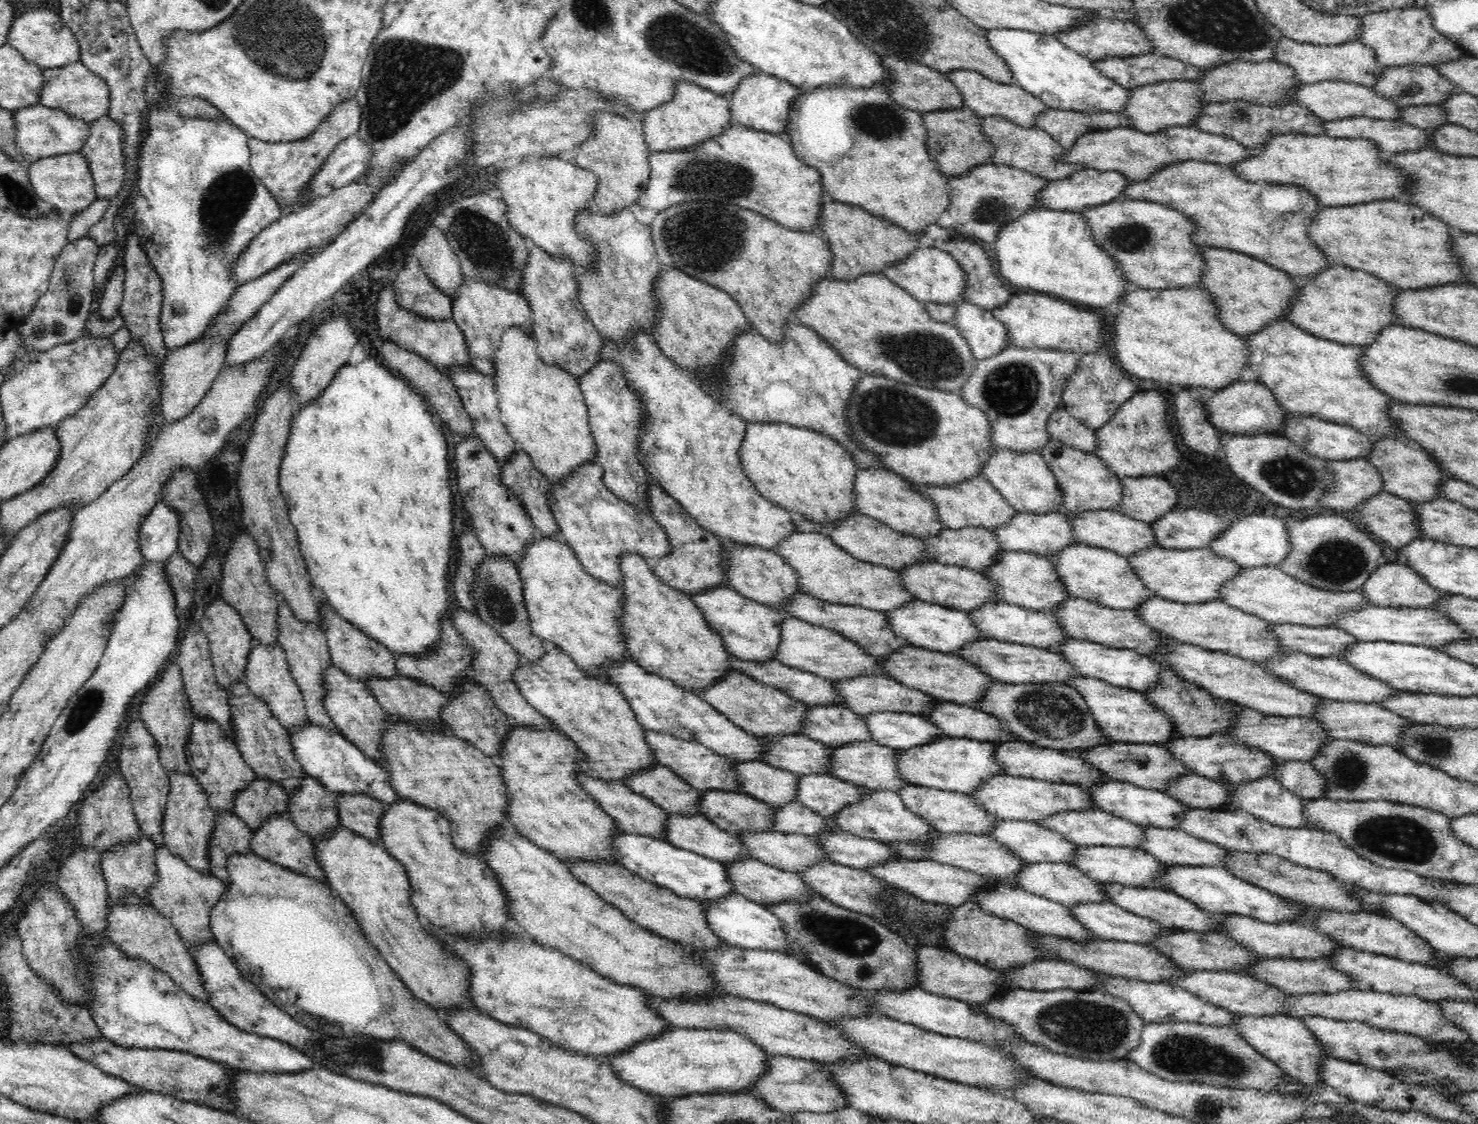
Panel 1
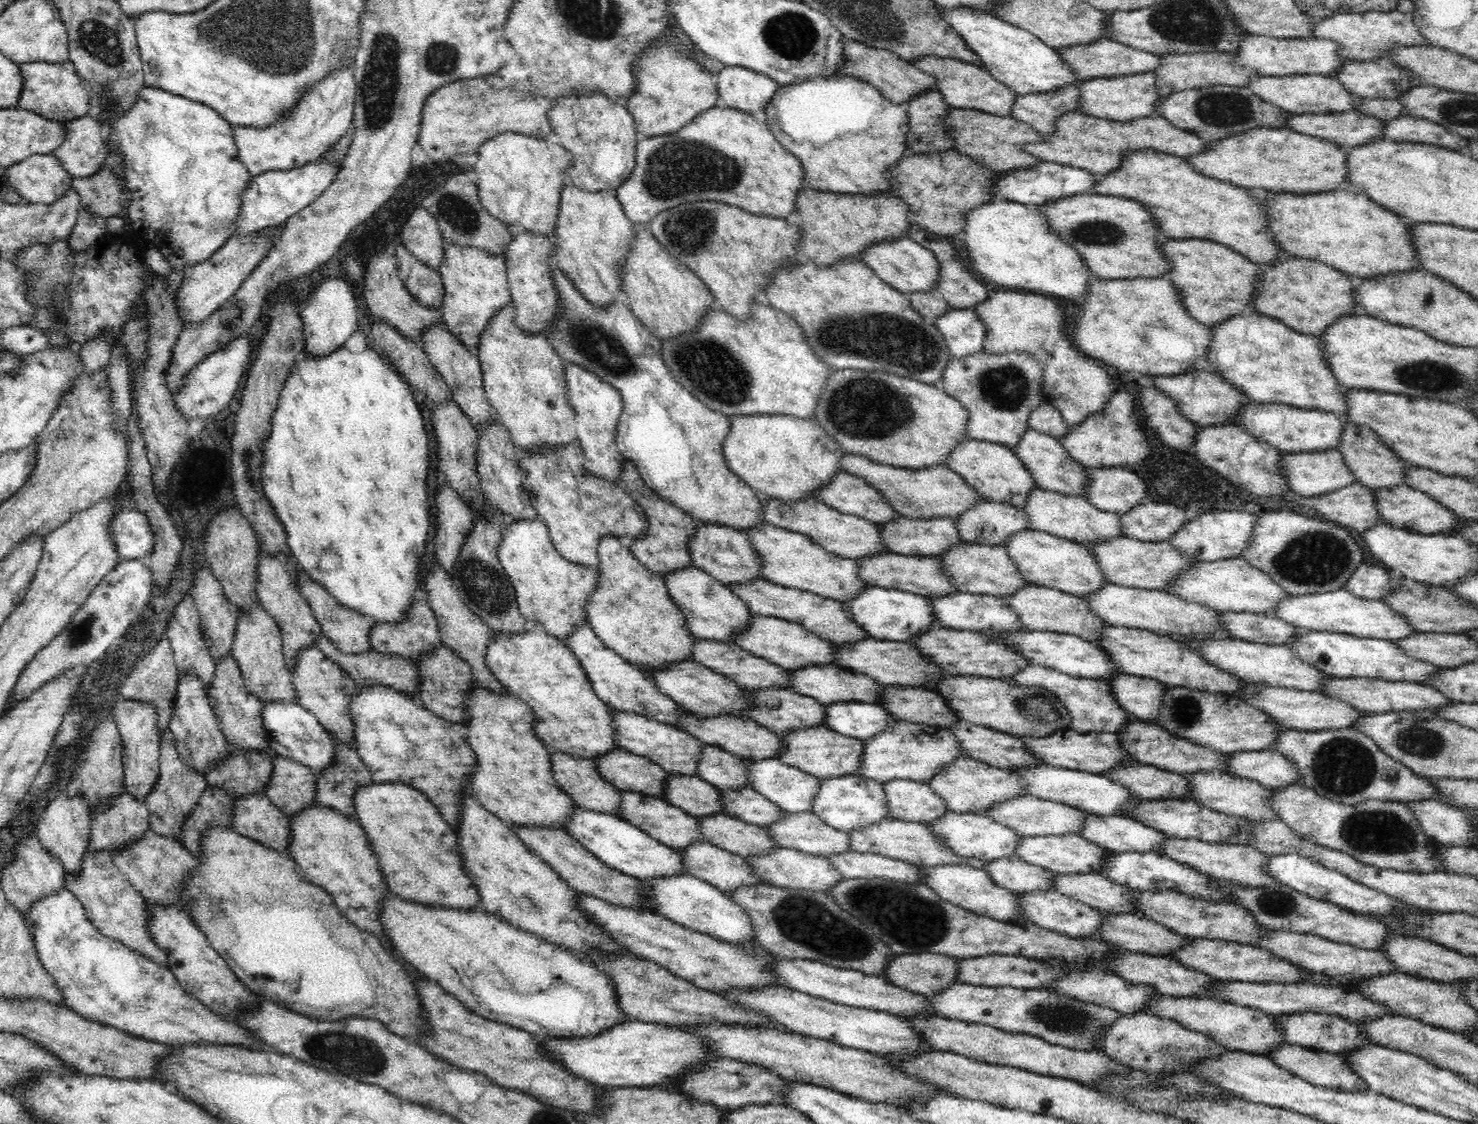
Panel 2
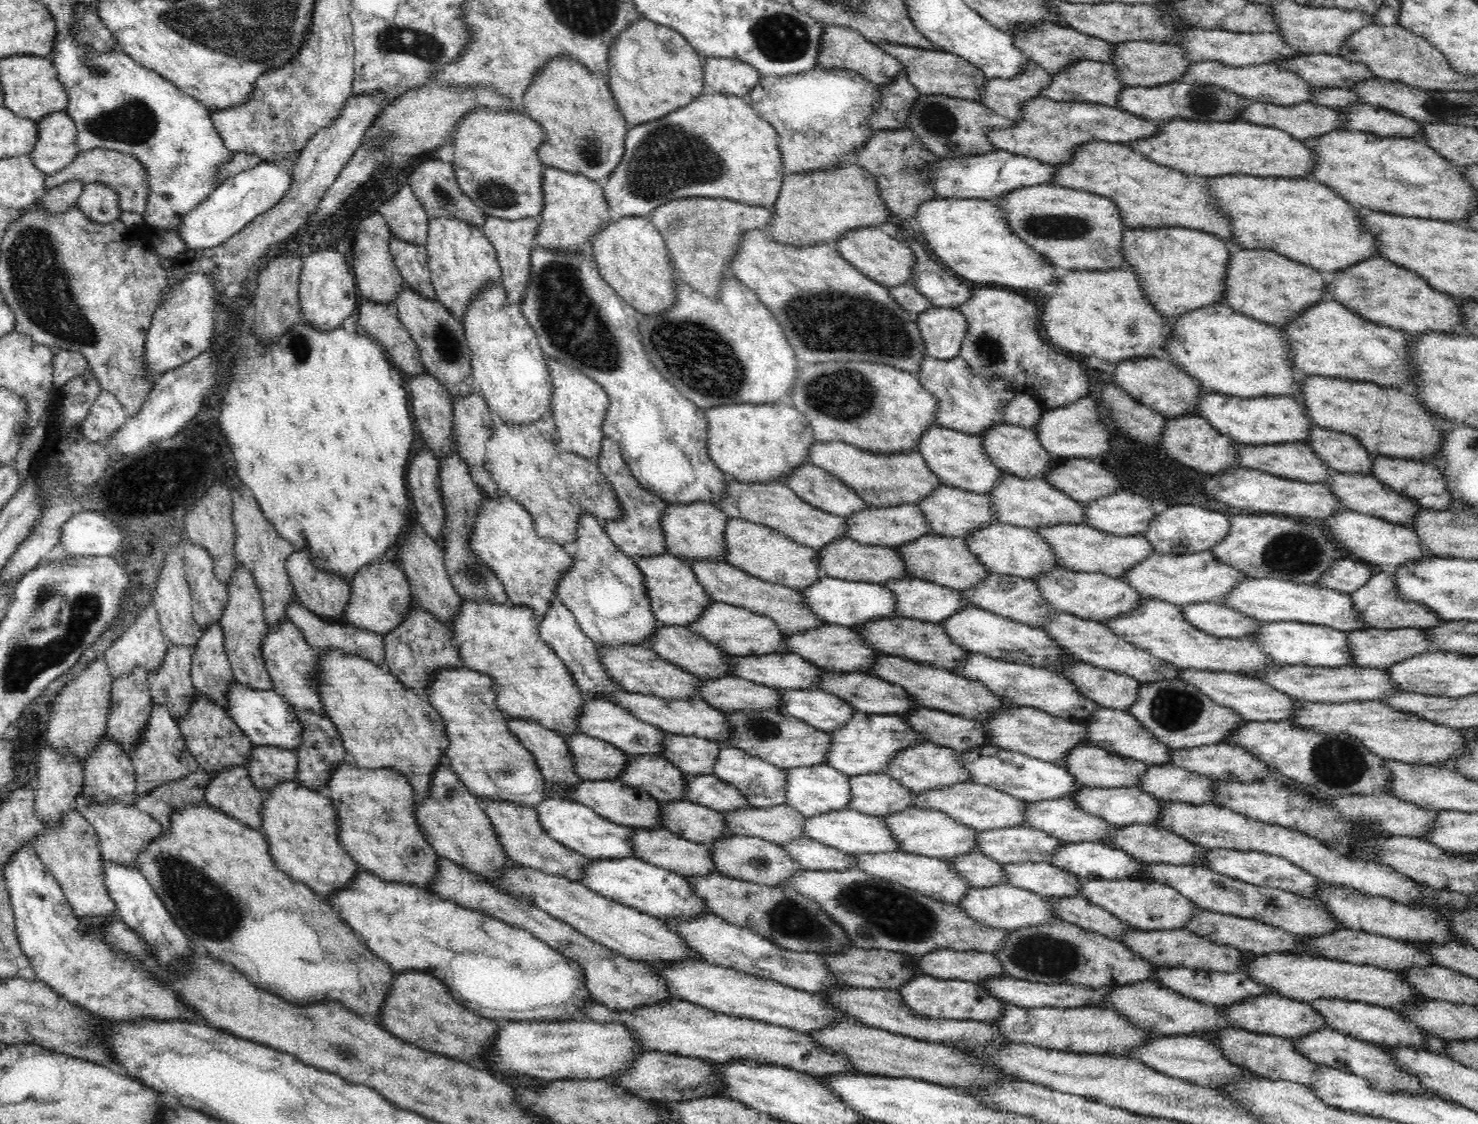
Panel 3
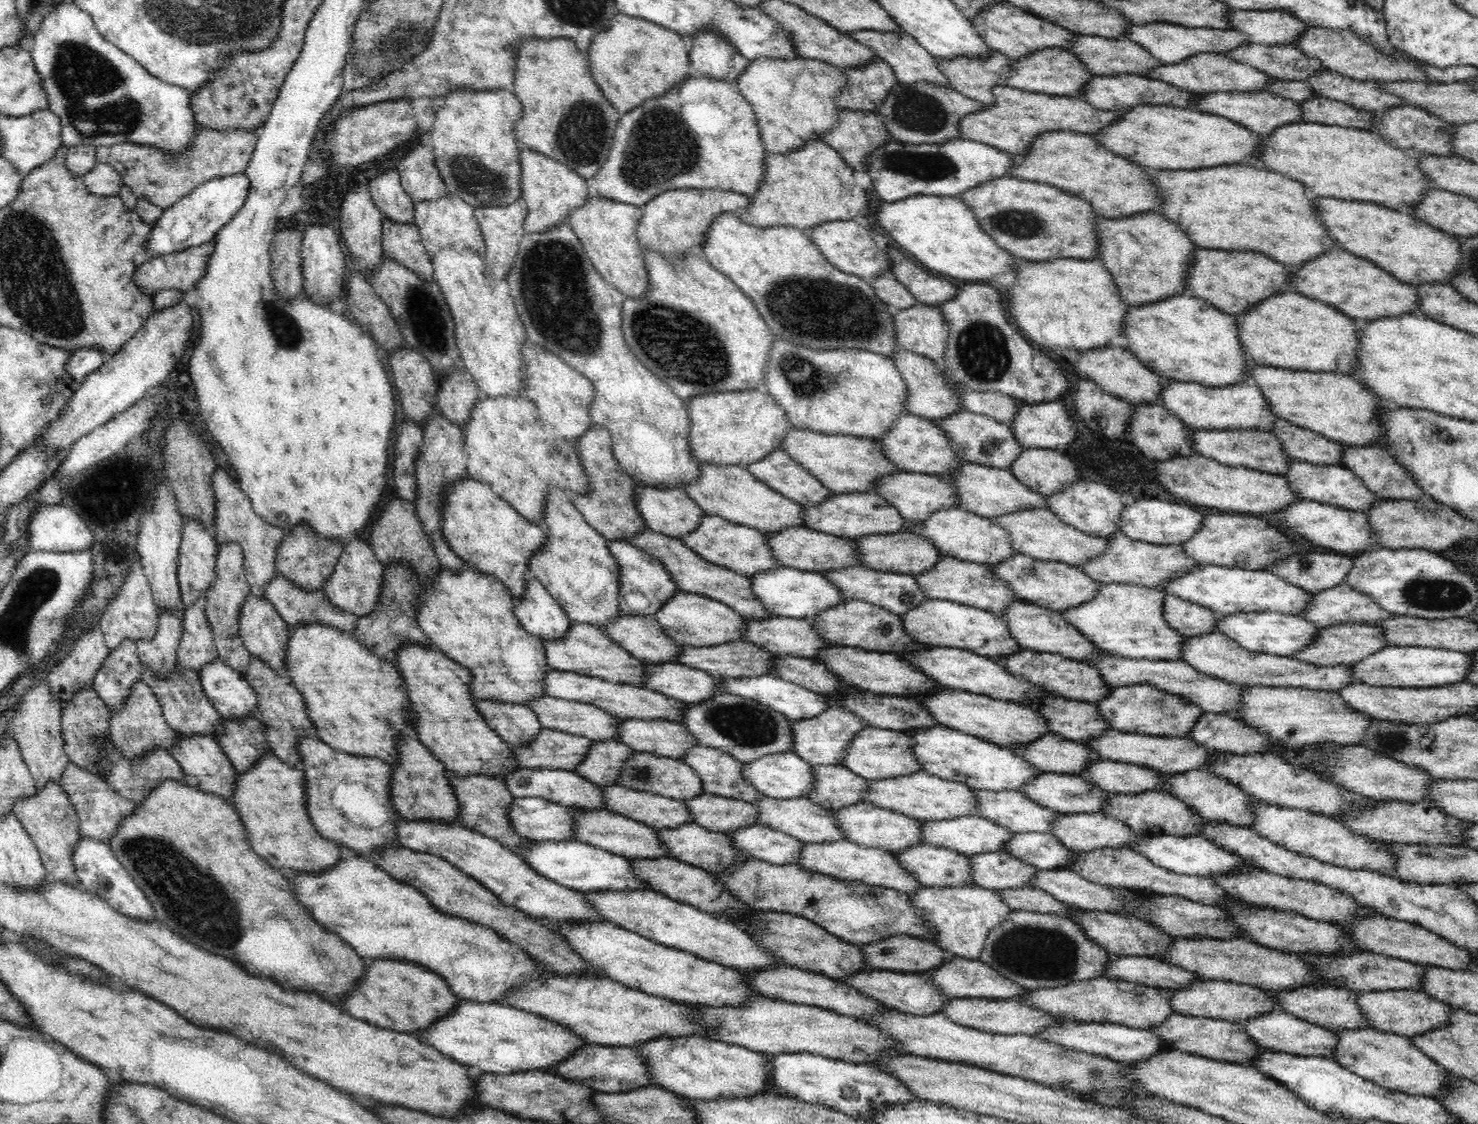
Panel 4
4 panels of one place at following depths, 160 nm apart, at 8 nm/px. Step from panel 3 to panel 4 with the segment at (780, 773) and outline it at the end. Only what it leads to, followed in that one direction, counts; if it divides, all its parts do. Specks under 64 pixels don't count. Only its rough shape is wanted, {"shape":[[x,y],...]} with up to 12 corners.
{"shape":[[694,745],[681,758],[708,794],[755,804],[744,762]]}

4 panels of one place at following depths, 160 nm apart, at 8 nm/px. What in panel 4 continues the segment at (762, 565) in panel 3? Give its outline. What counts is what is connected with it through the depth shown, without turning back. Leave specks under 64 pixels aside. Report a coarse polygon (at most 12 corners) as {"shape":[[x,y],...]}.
{"shape":[[704,516],[678,539],[748,577],[782,567],[766,533]]}

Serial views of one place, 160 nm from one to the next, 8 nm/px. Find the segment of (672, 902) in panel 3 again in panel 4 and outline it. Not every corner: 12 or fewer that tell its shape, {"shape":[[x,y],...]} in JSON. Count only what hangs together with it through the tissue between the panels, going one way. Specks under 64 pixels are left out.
{"shape":[[568,840],[532,841],[538,875],[578,892],[652,890],[625,857]]}

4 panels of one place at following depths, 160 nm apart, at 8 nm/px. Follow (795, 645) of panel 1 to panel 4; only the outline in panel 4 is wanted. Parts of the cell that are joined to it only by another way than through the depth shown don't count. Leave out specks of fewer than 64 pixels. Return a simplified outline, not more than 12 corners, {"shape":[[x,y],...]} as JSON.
{"shape":[[678,589],[655,614],[678,644],[743,640],[746,618]]}

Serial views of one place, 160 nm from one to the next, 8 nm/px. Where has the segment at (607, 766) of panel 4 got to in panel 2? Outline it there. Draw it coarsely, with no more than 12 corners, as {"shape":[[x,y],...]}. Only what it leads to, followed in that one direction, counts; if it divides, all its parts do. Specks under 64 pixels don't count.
{"shape":[[669,773],[665,800],[694,817],[723,812],[718,787]]}

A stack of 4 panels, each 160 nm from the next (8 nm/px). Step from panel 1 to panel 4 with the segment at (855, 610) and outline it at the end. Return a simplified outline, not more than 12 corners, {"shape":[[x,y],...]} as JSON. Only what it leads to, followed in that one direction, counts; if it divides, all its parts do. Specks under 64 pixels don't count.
{"shape":[[644,529],[626,541],[657,558],[677,588],[746,619],[776,617],[747,575]]}

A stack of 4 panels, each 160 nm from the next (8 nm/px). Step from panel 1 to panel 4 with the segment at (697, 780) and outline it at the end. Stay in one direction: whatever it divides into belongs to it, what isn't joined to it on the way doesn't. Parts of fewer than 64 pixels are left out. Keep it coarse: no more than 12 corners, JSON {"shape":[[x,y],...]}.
{"shape":[[534,697],[544,728],[616,739],[620,718],[580,701]]}

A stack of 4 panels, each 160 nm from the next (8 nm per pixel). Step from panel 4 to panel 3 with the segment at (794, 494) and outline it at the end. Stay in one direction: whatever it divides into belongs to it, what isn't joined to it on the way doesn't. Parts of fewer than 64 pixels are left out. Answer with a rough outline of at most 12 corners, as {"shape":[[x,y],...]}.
{"shape":[[810,462],[783,478],[804,502],[845,518],[868,508],[839,478]]}

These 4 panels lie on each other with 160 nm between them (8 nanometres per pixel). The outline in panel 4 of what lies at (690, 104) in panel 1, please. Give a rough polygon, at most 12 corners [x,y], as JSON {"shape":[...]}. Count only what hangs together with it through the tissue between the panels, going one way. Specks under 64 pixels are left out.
{"shape":[[623,13],[593,36],[621,115],[689,77],[688,40]]}

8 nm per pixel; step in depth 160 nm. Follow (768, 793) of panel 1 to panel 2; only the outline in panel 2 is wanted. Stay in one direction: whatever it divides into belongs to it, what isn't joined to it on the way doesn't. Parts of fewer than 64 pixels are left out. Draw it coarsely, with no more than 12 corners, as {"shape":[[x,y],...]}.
{"shape":[[704,745],[697,775],[720,789],[750,787],[745,759]]}

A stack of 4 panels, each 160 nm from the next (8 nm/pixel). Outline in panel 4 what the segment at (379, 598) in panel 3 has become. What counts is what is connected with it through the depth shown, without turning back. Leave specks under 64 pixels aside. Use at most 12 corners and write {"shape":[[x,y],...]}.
{"shape":[[366,539],[345,544],[323,590],[361,617],[381,593],[383,563]]}

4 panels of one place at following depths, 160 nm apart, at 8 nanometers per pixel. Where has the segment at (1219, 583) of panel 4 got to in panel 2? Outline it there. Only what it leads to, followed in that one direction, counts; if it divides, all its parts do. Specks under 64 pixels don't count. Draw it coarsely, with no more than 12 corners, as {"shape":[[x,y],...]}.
{"shape":[[1344,588],[1288,595],[1272,616],[1301,630],[1392,642],[1418,632]]}

